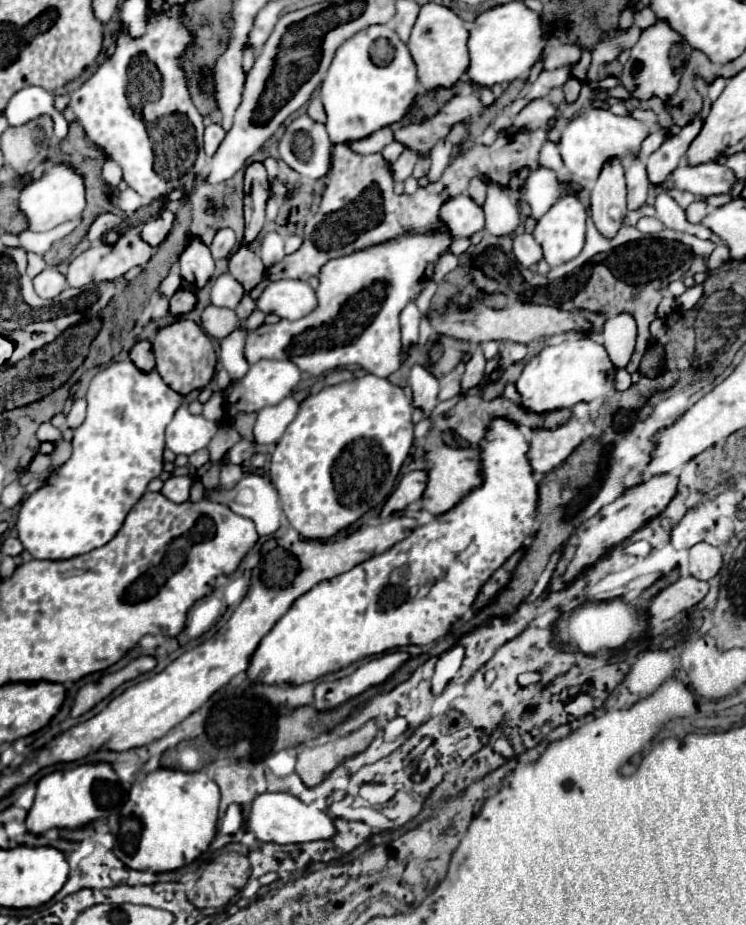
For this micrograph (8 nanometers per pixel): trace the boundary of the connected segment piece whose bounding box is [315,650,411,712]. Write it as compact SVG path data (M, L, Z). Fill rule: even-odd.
M395 650L387 652L379 658L365 662L359 670L351 676L335 680L335 682L321 682L315 688L315 710L335 710L337 706L345 704L347 700L363 694L367 688L383 684L395 670L399 670L411 656L407 652Z

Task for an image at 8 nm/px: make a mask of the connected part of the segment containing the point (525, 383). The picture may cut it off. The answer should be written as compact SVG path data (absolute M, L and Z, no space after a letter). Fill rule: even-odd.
M579 336L567 338L557 346L543 348L531 362L527 362L515 388L521 396L521 406L525 410L543 414L607 396L613 390L615 372L617 370L611 364L605 348L587 336Z

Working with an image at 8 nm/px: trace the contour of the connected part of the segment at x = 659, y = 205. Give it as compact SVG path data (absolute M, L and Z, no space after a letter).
M663 192L663 194L657 196L657 200L655 200L655 210L657 210L657 218L659 218L667 228L681 230L681 232L689 232L689 234L697 234L699 238L713 240L715 244L721 242L721 240L719 240L715 234L711 234L707 228L687 224L687 220L685 220L685 210L679 208L679 204L677 204L667 192Z

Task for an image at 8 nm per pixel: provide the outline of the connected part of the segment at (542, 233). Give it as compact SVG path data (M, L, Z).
M565 194L559 198L559 202L555 206L551 206L539 220L535 226L535 240L541 244L543 248L543 256L551 266L559 266L565 264L569 260L573 260L583 244L585 244L585 220L587 220L587 212L585 206L581 204L581 200L575 194Z

